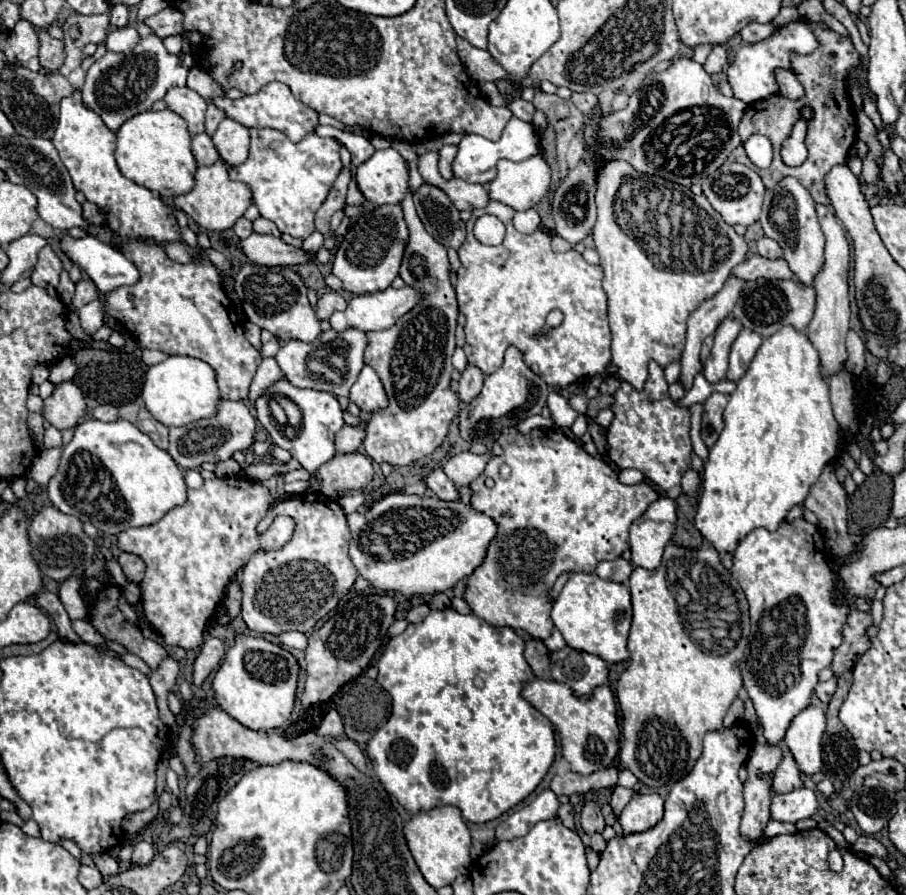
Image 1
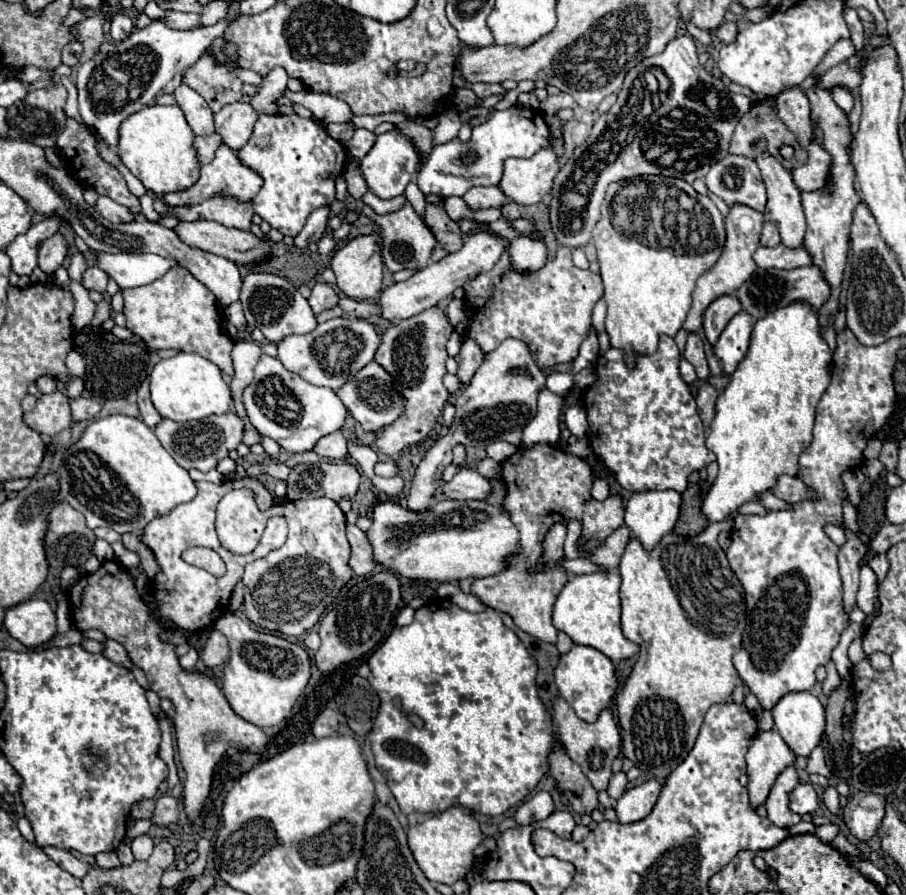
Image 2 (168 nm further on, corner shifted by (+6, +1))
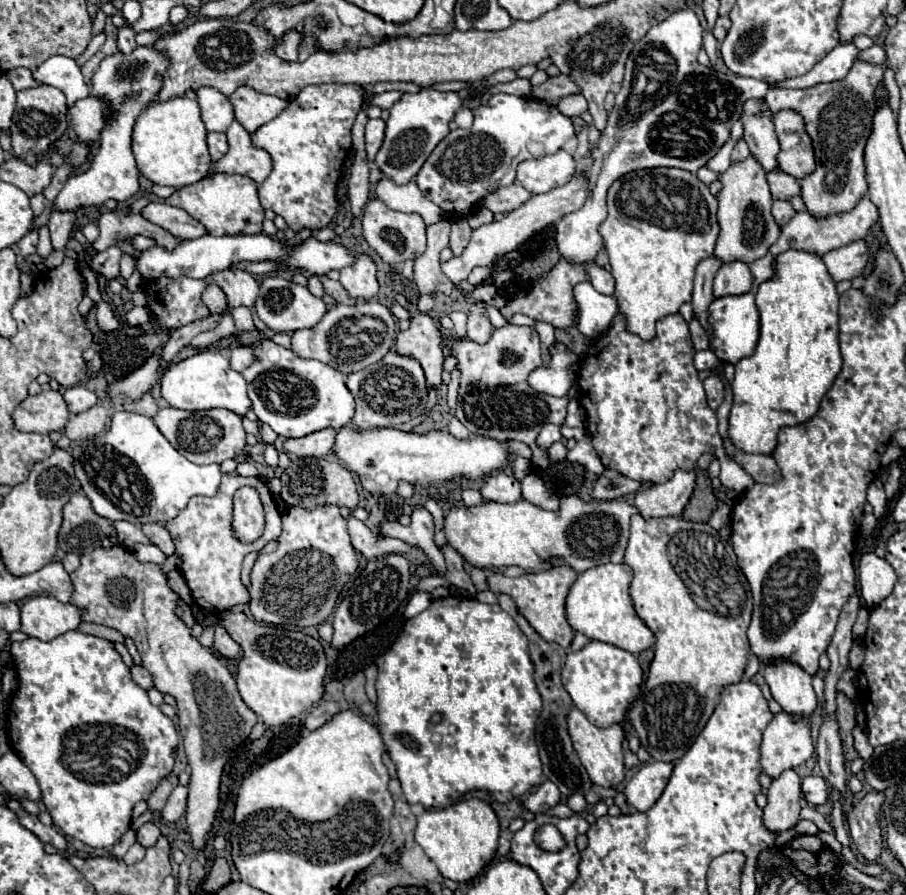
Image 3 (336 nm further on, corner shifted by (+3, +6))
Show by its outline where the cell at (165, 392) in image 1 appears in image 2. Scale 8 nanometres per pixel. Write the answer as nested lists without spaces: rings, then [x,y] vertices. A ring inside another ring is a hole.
[[[177,353],[171,359],[161,359],[151,369],[149,381],[151,401],[163,419],[179,423],[189,419],[205,419],[209,415],[223,415],[233,409],[231,391],[223,373],[217,365],[197,353]]]

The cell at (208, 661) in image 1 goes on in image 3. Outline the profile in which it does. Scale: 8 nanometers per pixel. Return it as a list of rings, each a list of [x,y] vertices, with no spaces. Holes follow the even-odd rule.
[[[216,624],[216,630],[214,630],[214,648],[224,658],[236,658],[240,654],[240,646],[232,640],[232,636],[224,630],[222,624]]]

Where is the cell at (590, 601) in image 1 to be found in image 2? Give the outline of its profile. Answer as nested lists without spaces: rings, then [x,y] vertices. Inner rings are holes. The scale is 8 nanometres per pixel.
[[[597,571],[591,575],[575,575],[561,589],[553,607],[553,625],[567,633],[575,645],[599,649],[611,661],[621,661],[637,655],[639,645],[627,641],[621,631],[621,575],[617,571]]]

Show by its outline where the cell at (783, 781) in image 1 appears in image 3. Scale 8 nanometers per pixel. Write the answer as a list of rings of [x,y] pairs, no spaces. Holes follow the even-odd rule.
[[[784,770],[768,788],[768,804],[764,808],[764,826],[770,832],[794,828],[800,820],[800,778],[794,770]]]

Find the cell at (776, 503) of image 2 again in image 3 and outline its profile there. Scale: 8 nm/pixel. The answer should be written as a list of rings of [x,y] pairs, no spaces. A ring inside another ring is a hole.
[[[616,314],[610,330],[590,344],[578,370],[576,400],[586,410],[586,430],[602,464],[632,480],[650,480],[654,484],[662,484],[670,480],[670,476],[674,476],[676,468],[692,470],[700,454],[712,452],[722,464],[720,482],[726,488],[742,494],[754,486],[754,480],[726,456],[722,438],[718,440],[716,412],[706,404],[704,386],[692,360],[694,348],[690,342],[688,324],[680,314],[670,314],[658,320],[656,336],[652,340],[642,340],[640,336],[628,332],[624,314]]]

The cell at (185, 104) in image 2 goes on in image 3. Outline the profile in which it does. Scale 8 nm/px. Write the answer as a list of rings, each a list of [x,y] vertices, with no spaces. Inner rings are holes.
[[[200,88],[196,90],[196,96],[198,96],[196,100],[200,104],[206,130],[226,132],[226,128],[234,120],[234,108],[230,104],[230,98],[218,92],[216,88]]]

